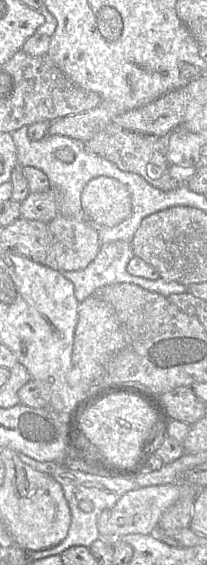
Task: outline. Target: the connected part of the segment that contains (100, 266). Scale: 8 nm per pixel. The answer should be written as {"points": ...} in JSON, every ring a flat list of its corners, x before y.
{"points":[[123,240,113,241,101,244,98,254,85,269,77,271,61,271,61,273,66,279,73,283,74,294,79,302,82,302,89,296,93,295,96,289,115,283,132,283,146,290,159,293,165,297,168,297,171,294,187,292,187,286,177,282,165,281,162,278,150,280,129,274,127,272,127,265,133,257,134,254,131,242]]}

